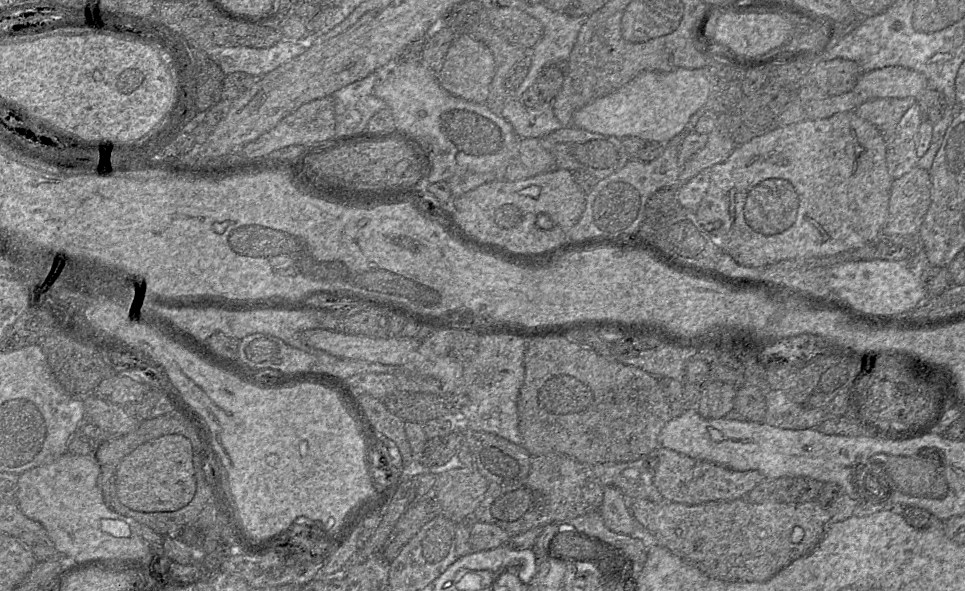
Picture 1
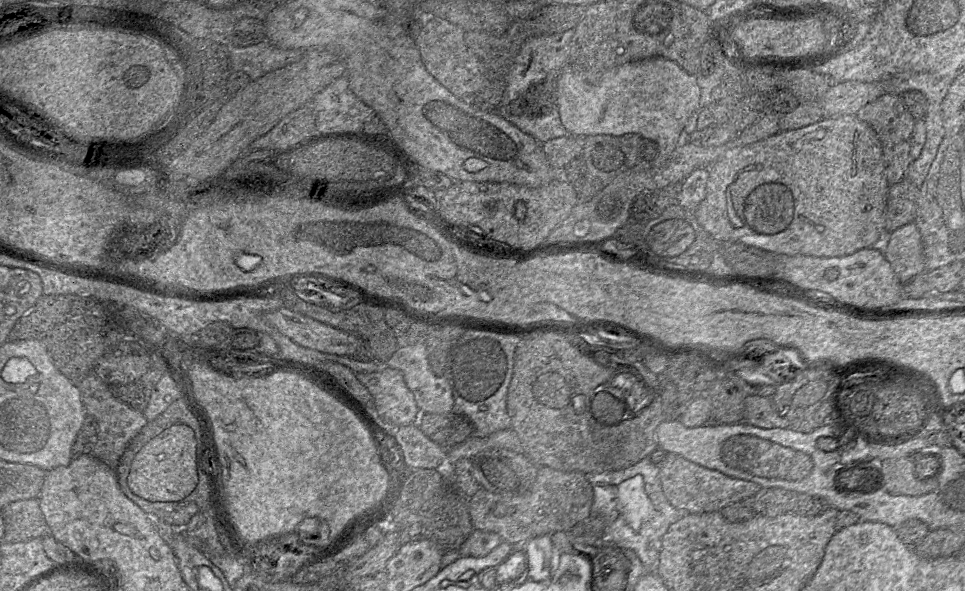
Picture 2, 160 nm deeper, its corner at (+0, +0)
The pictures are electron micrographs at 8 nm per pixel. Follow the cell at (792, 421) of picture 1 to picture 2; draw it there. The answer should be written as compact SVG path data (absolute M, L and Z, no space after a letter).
M748 395L744 400L744 422L763 429L788 428L790 421L781 417L771 398Z

